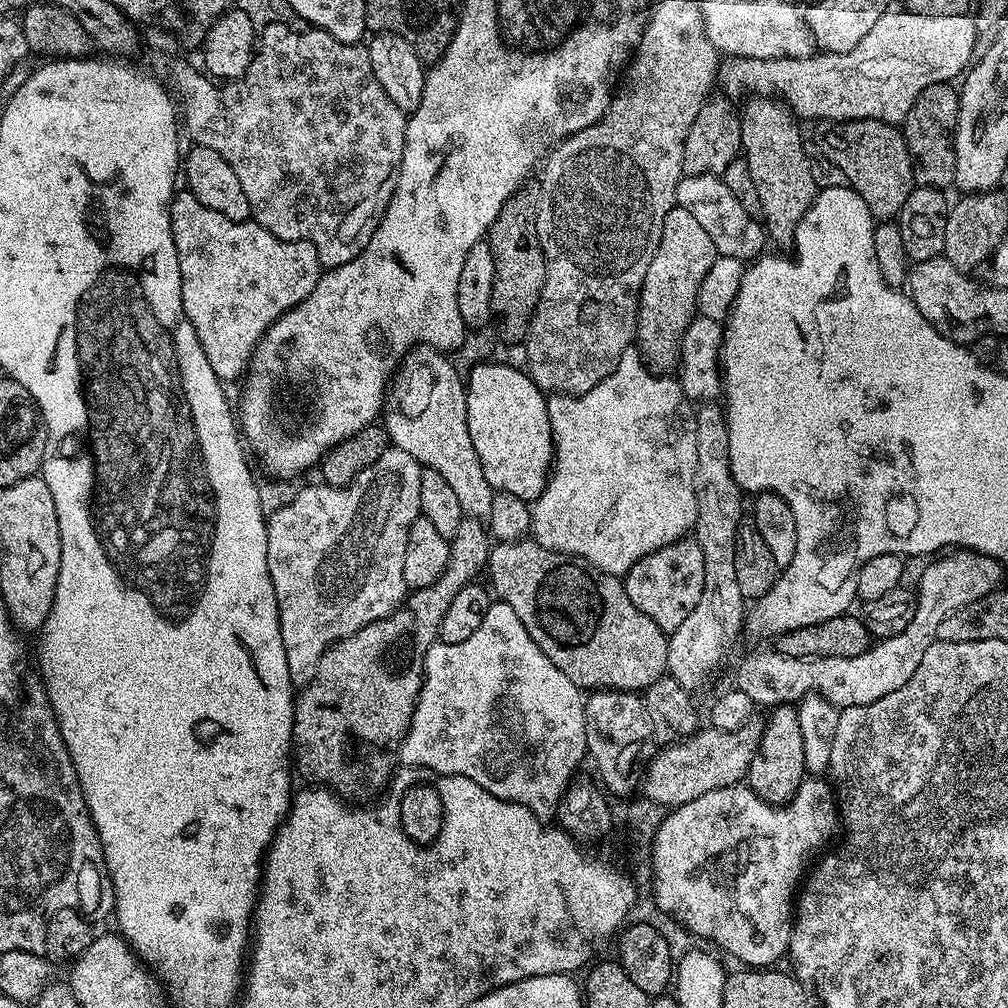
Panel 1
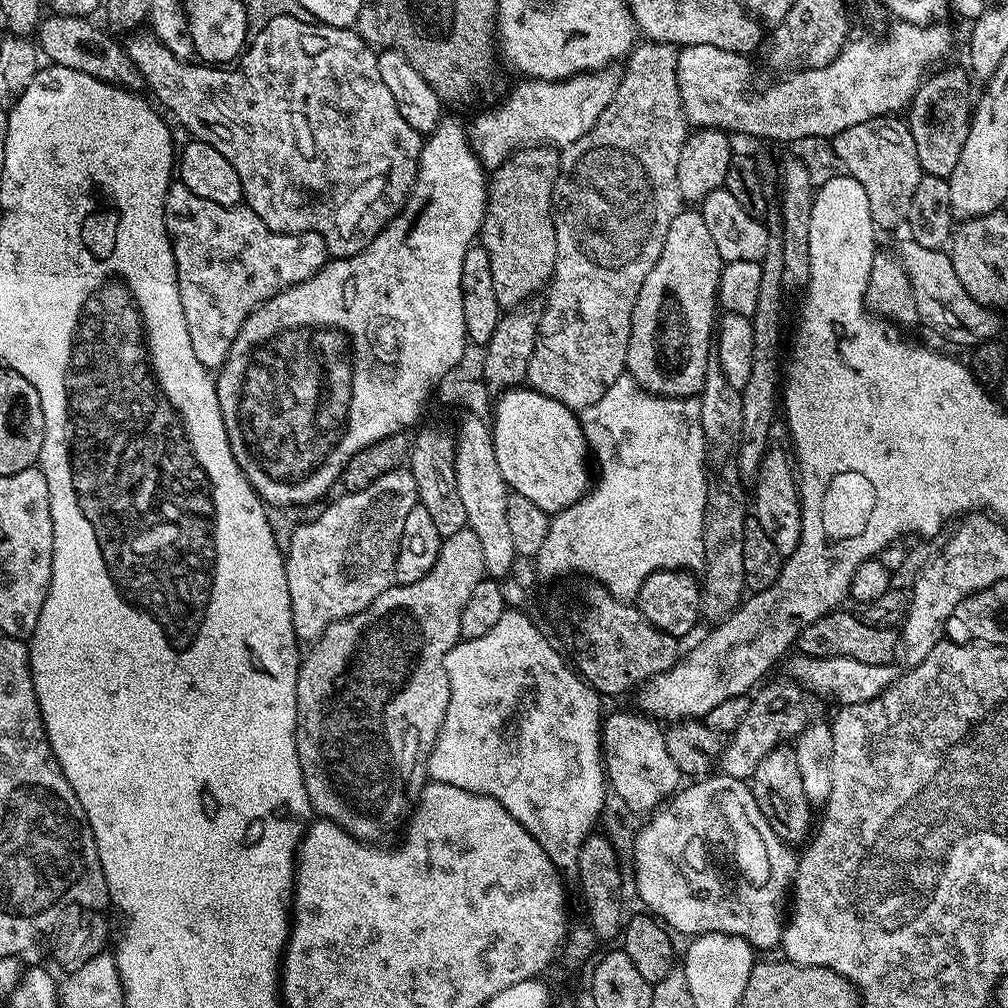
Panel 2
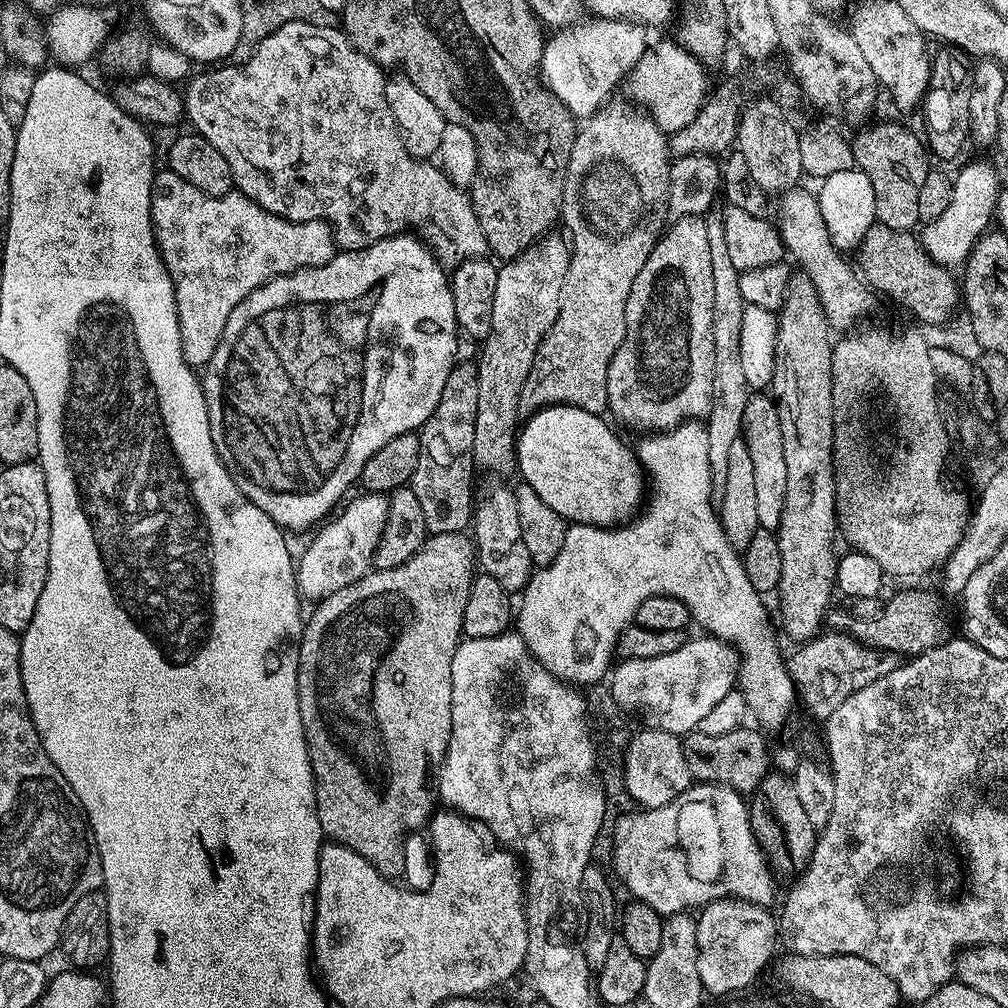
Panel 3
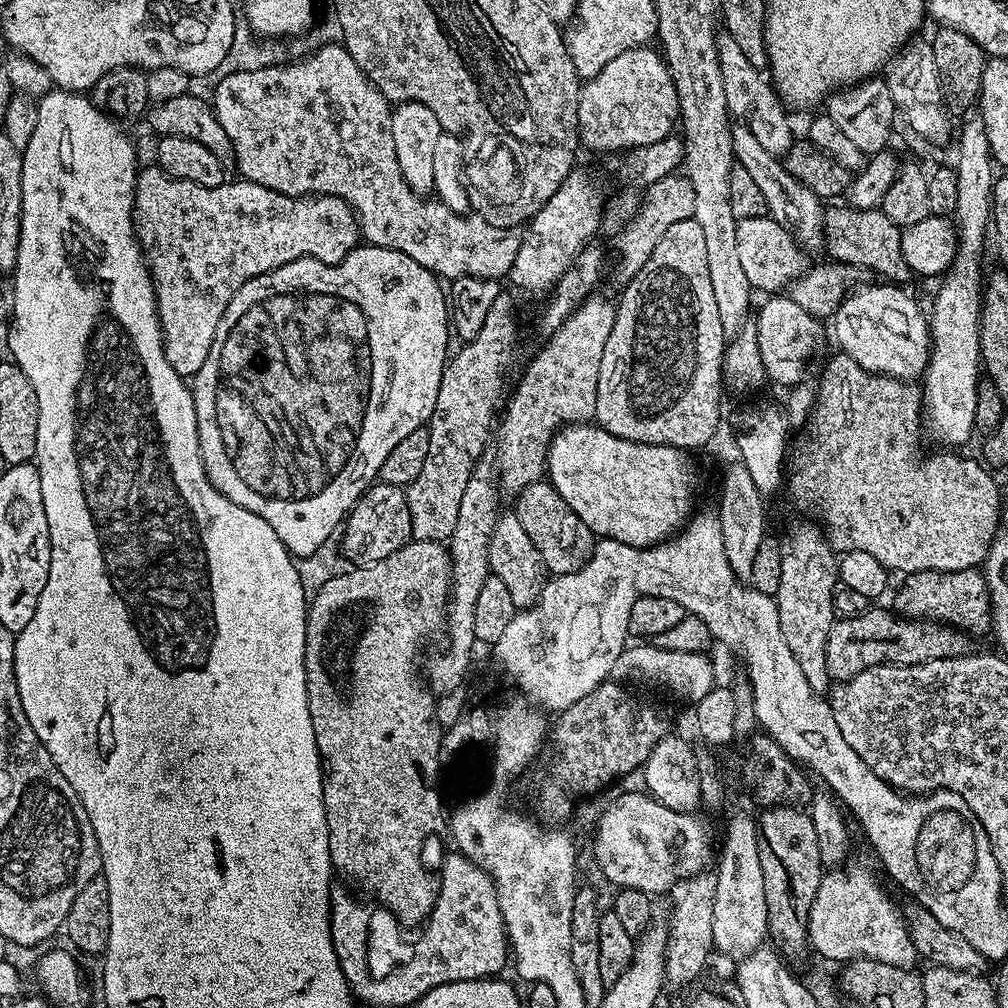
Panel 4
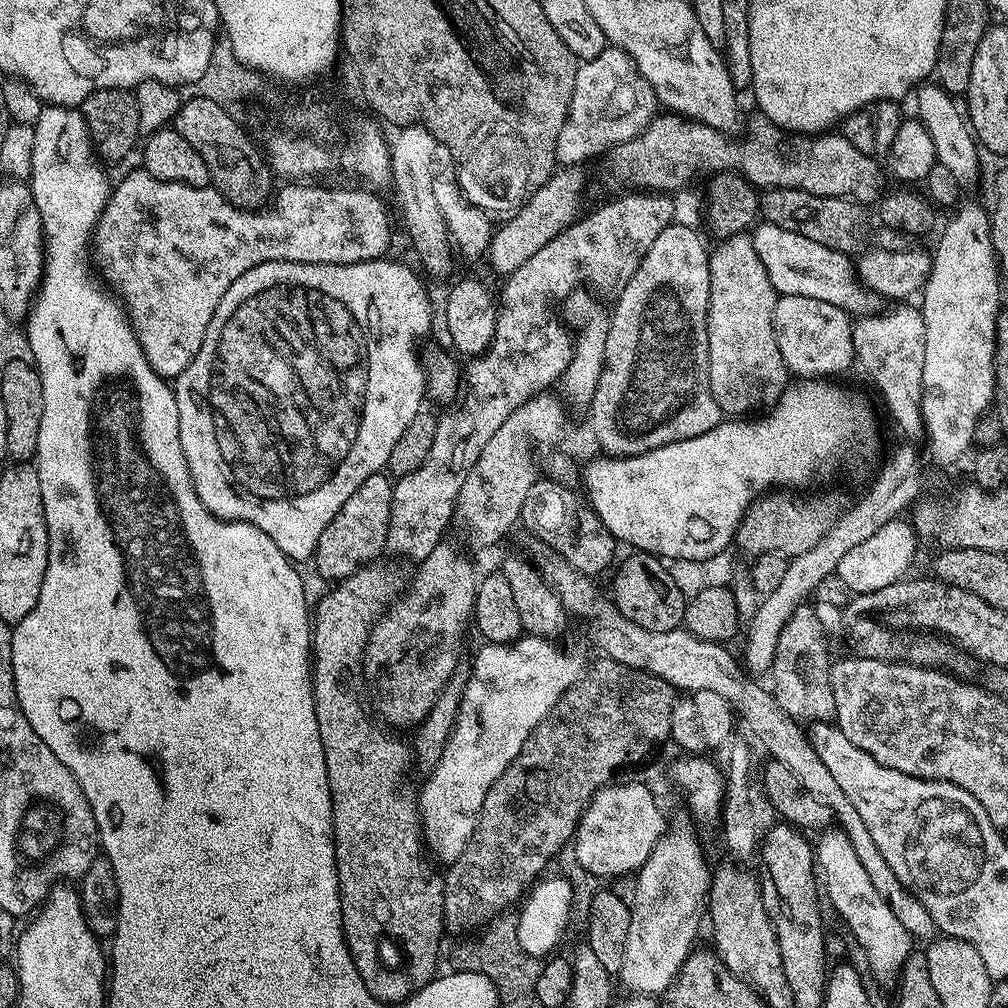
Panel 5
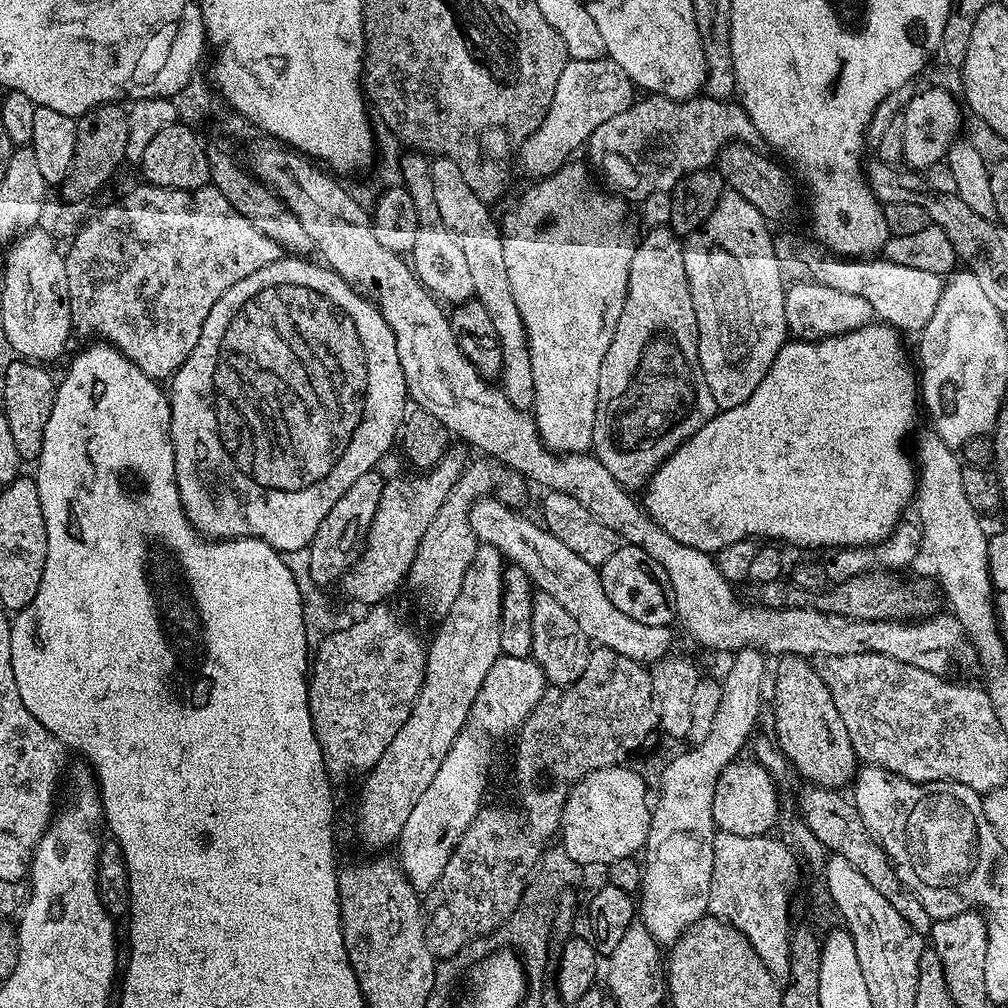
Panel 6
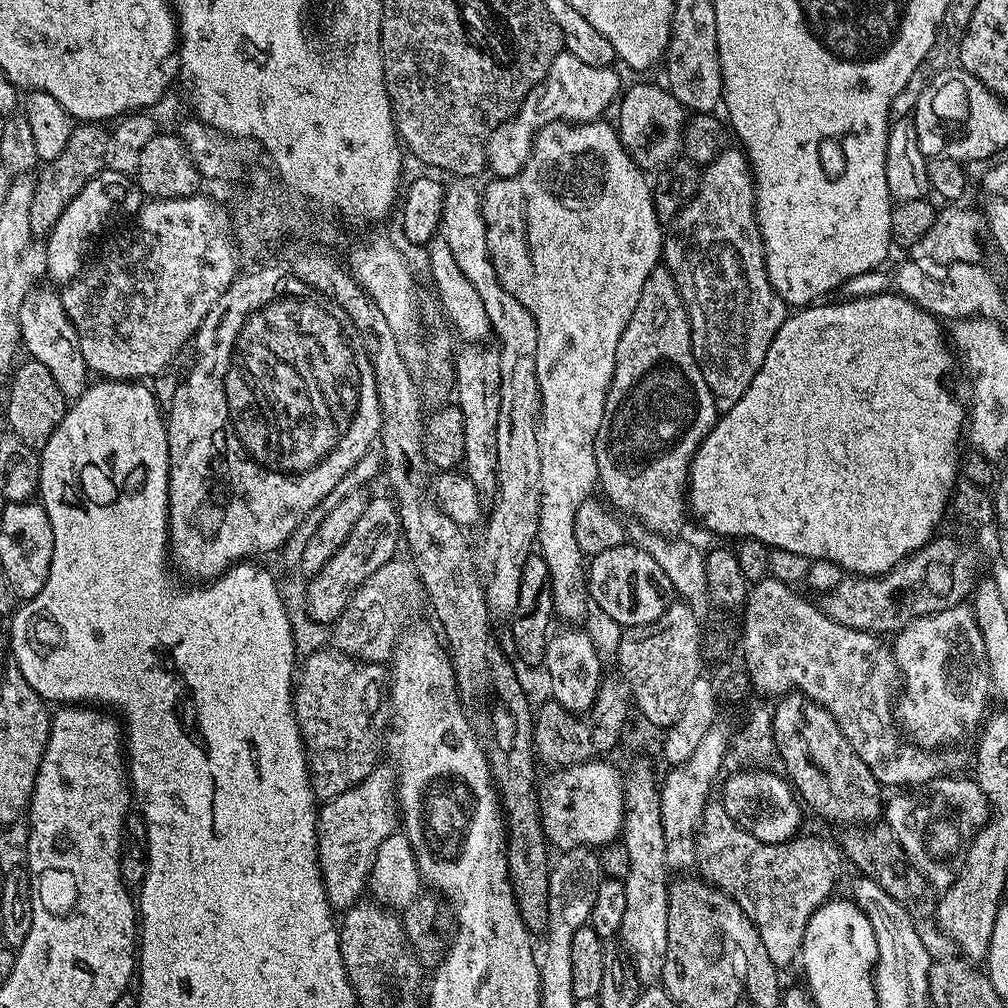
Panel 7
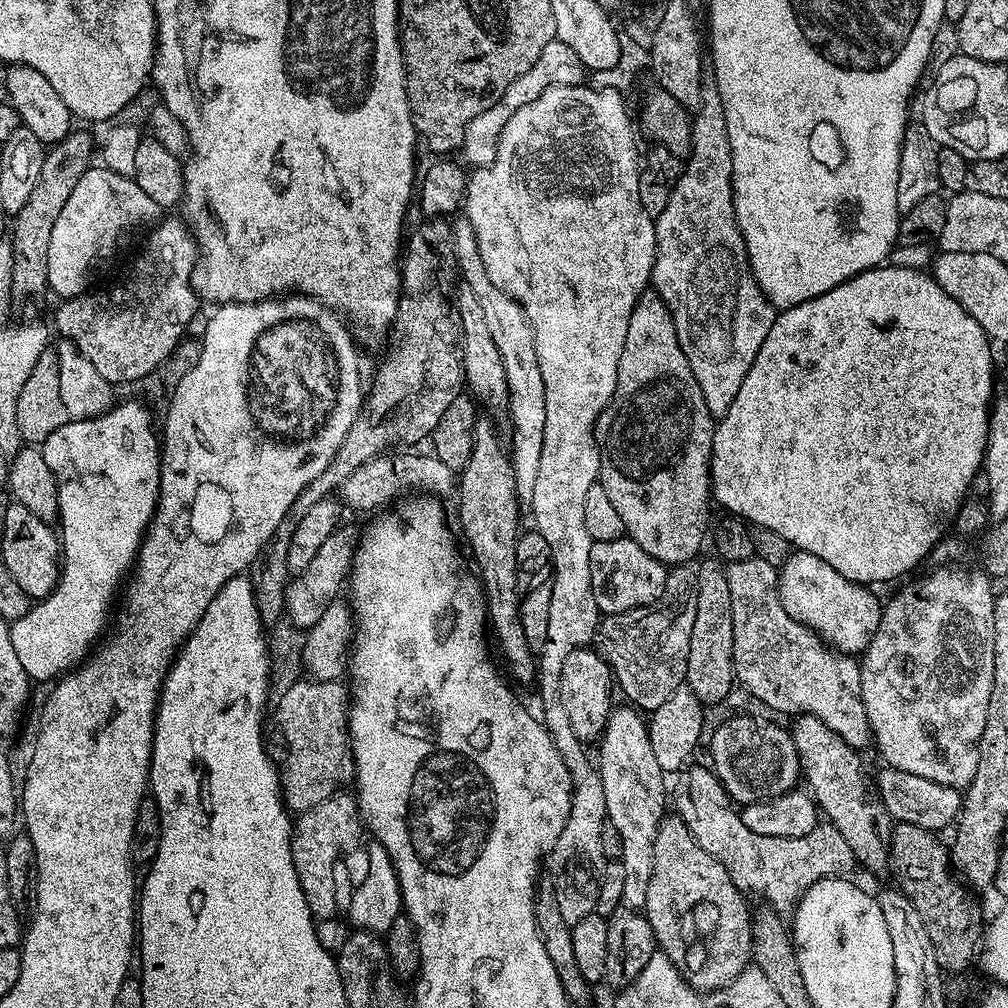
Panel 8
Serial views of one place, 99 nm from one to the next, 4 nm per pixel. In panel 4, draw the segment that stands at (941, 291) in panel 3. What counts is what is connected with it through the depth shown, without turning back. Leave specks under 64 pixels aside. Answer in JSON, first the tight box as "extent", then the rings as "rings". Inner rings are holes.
{"extent":[822,205,910,282],"rings":[[[829,205],[824,211],[822,243],[828,247],[833,261],[848,264],[859,270],[869,268],[888,282],[904,282],[910,276],[906,259],[902,256],[902,229],[886,216],[883,209],[853,208],[851,205]]]}

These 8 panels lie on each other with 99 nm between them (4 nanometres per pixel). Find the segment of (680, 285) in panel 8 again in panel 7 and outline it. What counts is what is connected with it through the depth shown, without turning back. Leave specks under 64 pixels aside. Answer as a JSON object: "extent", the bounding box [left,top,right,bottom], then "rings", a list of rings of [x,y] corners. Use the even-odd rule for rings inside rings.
{"extent":[662,146,790,414],"rings":[[[724,146],[720,148],[713,160],[709,164],[703,165],[700,174],[700,185],[696,195],[681,208],[680,213],[676,215],[676,219],[672,221],[667,229],[662,253],[663,267],[670,270],[670,274],[676,283],[676,289],[682,294],[684,304],[688,307],[688,321],[692,327],[694,358],[710,386],[712,396],[716,400],[717,413],[720,414],[731,410],[734,402],[738,402],[738,398],[742,398],[742,394],[746,394],[746,386],[750,386],[750,382],[754,382],[754,374],[758,374],[758,370],[762,366],[762,358],[766,358],[766,350],[770,350],[770,342],[774,342],[774,334],[778,334],[782,322],[790,315],[789,305],[785,304],[783,298],[776,293],[774,286],[770,286],[770,278],[766,274],[764,239],[756,221],[756,185],[752,182],[752,170],[748,163],[748,158],[737,147],[730,147]]]}

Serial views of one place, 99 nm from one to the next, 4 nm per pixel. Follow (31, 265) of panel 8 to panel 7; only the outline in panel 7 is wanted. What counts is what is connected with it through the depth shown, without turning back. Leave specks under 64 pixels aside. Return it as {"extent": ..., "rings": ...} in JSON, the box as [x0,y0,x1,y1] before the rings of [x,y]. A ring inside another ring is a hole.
{"extent":[30,123,109,233],"rings":[[[77,123],[73,127],[70,138],[66,141],[66,150],[62,150],[62,154],[58,154],[58,158],[47,161],[35,173],[34,198],[30,202],[30,230],[32,233],[51,232],[54,222],[58,222],[58,218],[62,218],[62,210],[66,210],[66,206],[70,206],[74,194],[78,194],[78,190],[82,190],[82,186],[86,186],[86,182],[90,182],[90,178],[105,171],[109,135],[109,129],[103,123]]]}

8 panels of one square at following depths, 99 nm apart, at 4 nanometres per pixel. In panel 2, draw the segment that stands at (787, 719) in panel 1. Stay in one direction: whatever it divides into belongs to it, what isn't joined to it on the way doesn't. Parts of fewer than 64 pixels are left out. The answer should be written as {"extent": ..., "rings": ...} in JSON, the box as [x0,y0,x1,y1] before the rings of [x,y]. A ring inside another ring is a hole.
{"extent":[750,743,814,845],"rings":[[[791,743],[780,744],[774,750],[770,750],[770,754],[762,758],[762,762],[758,762],[750,778],[750,787],[754,794],[754,802],[758,802],[758,810],[762,810],[762,818],[770,822],[770,830],[778,834],[783,844],[803,845],[809,839],[814,828],[814,816],[812,820],[814,808],[809,804],[806,793],[802,791],[802,777],[798,771],[796,749]]]}

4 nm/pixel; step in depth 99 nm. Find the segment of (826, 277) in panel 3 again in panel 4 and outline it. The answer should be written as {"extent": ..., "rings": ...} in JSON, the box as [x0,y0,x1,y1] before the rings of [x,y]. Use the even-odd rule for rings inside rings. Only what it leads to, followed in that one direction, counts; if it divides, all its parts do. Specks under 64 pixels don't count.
{"extent":[732,126,931,382],"rings":[[[745,126],[733,127],[732,150],[735,159],[742,166],[746,166],[746,171],[752,175],[754,182],[766,197],[768,215],[777,220],[783,228],[788,229],[801,245],[808,246],[811,240],[816,239],[817,241],[824,231],[823,222],[826,208],[821,197],[816,196],[814,190],[810,190],[802,182],[798,182],[798,178],[791,176],[784,168],[783,163],[777,157],[767,153],[761,143],[754,138],[750,129]],[[888,282],[866,286],[847,295],[835,312],[834,334],[846,356],[854,359],[867,372],[912,382],[927,371],[931,355],[931,329],[927,315],[904,287]]]}

